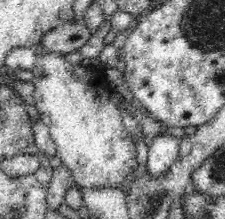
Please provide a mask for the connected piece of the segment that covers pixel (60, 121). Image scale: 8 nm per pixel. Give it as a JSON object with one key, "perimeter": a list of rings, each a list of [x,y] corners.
{"perimeter":[[[39,42],[35,47],[34,51],[36,54],[35,66],[33,66],[32,71],[33,77],[32,81],[33,85],[35,85],[35,92],[33,92],[33,104],[35,108],[38,110],[40,114],[40,120],[47,125],[49,129],[51,138],[55,141],[56,144],[56,156],[58,156],[62,160],[62,164],[65,165],[68,169],[70,169],[71,178],[79,185],[79,187],[83,188],[91,188],[91,187],[119,187],[121,183],[125,180],[125,177],[130,174],[135,168],[138,167],[137,163],[137,155],[135,153],[135,143],[132,142],[132,139],[128,137],[128,132],[123,125],[123,119],[119,112],[119,109],[115,105],[115,102],[111,100],[111,95],[114,92],[110,86],[110,82],[108,78],[105,76],[106,67],[104,64],[96,58],[99,62],[99,66],[96,67],[96,64],[93,67],[85,67],[81,64],[78,66],[74,66],[71,63],[68,63],[65,59],[64,54],[59,54],[56,52],[51,52],[50,50],[43,47],[43,43]]]}

